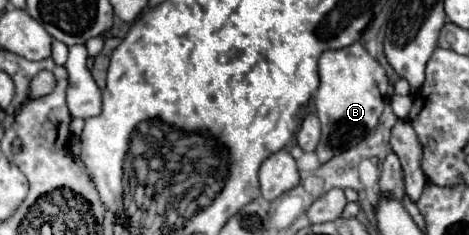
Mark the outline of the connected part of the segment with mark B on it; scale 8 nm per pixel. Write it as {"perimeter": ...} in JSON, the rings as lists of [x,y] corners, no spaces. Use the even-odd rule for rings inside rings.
{"perimeter":[[[355,41],[343,49],[329,49],[319,59],[319,89],[315,93],[315,107],[321,121],[321,141],[317,145],[319,161],[325,163],[345,149],[357,145],[371,129],[375,129],[387,101],[387,73],[369,51]]]}

